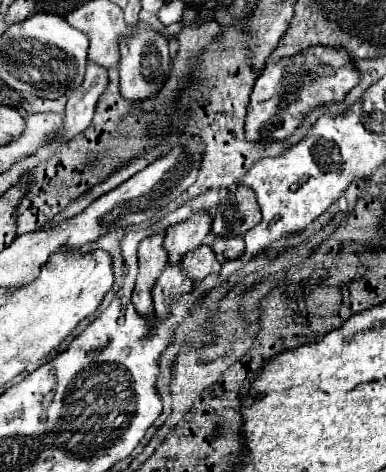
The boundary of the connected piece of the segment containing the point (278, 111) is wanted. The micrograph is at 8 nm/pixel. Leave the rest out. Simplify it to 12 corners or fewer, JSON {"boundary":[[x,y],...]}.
{"boundary":[[317,45],[267,63],[245,135],[287,139],[305,113],[343,101],[351,57]]}

